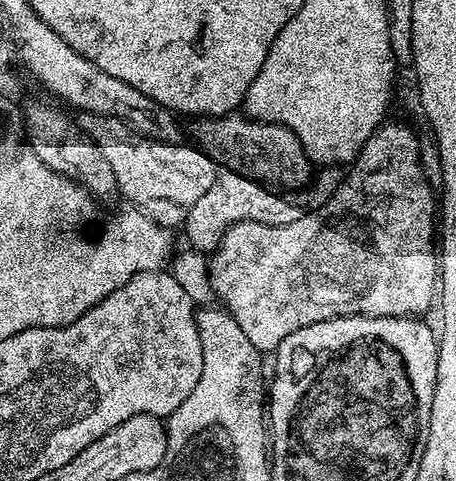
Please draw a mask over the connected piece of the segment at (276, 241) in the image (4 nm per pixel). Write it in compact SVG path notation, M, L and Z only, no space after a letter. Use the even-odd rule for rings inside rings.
M383 121L374 131L374 135L364 144L352 163L354 171L345 175L339 188L326 198L323 206L315 210L307 209L300 220L292 220L292 224L260 224L259 222L235 222L226 227L216 245L214 255L208 262L208 284L214 289L227 314L231 314L240 324L244 336L252 340L259 352L273 352L284 340L284 336L292 336L292 332L300 332L308 324L323 322L329 318L342 318L345 314L373 314L375 316L422 316L430 305L436 302L436 287L440 278L438 272L439 255L436 253L436 194L430 191L430 182L426 179L426 170L422 167L422 154L418 151L418 138L402 122Z

